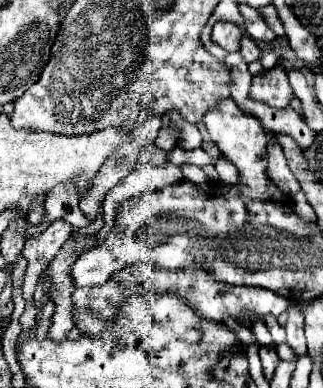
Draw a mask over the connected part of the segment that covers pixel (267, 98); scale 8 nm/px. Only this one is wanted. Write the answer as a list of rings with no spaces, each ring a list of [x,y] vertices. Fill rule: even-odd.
[[[275,66],[273,70],[265,70],[265,76],[255,76],[251,84],[251,98],[273,108],[289,106],[293,90],[287,82],[287,72],[281,66]]]

